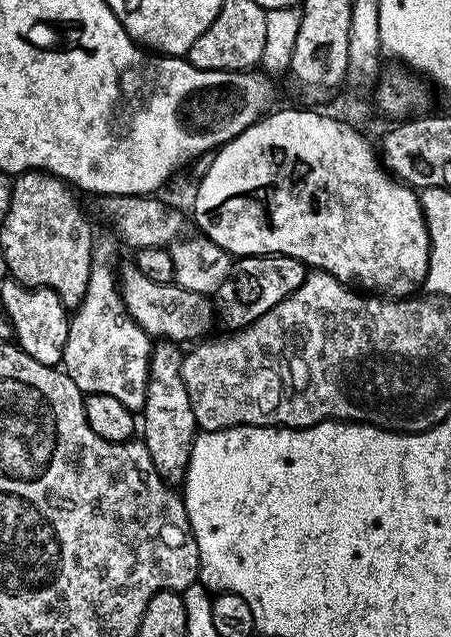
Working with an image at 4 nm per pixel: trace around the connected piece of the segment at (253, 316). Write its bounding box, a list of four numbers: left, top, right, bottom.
[214,255,306,330]

